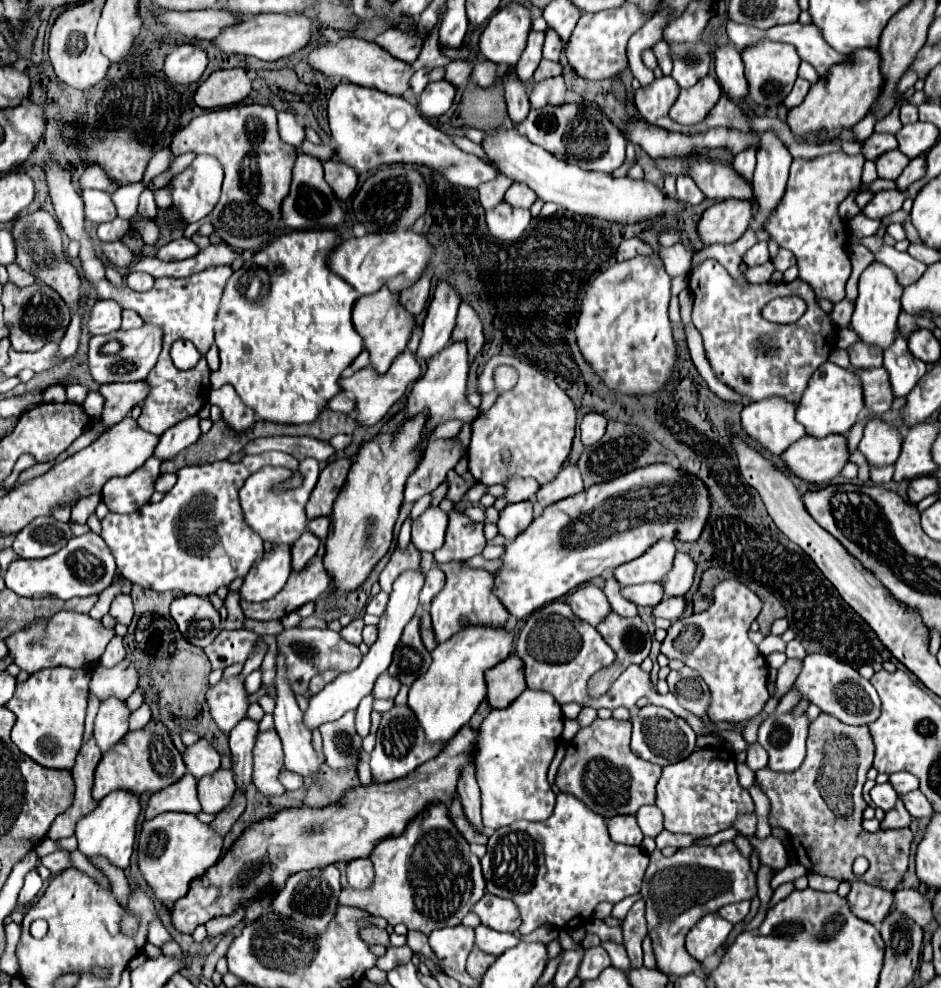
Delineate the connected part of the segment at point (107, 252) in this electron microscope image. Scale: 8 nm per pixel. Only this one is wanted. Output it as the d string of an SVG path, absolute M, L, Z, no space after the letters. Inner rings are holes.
M101 242L101 249L108 262L118 268L128 268L132 264L132 252L122 242Z

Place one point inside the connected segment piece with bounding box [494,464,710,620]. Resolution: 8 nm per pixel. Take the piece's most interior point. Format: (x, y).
(571, 542)

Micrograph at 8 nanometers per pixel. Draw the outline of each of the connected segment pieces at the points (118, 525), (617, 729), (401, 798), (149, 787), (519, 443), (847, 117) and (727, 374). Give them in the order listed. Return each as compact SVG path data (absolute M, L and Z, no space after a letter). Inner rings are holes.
M284 452L244 456L236 464L212 462L206 466L186 466L178 470L176 486L158 504L148 504L134 514L110 512L102 520L100 536L108 544L112 556L116 558L120 574L132 584L140 584L142 588L148 588L148 590L170 591L175 597L181 594L196 594L202 598L208 598L220 586L230 586L230 582L236 578L244 578L250 572L256 558L262 558L264 546L262 546L262 538L244 522L242 508L238 502L238 490L244 486L250 474L254 474L258 468L266 464L286 466L290 470L298 468L298 460Z
M596 718L590 726L580 728L566 744L566 754L556 774L560 792L576 796L606 820L618 814L636 814L640 806L654 804L656 782L660 780L662 768L642 760L630 750L630 734L632 722L616 718Z
M464 726L444 750L410 772L406 778L388 784L370 784L368 788L350 790L336 806L322 810L290 808L276 816L252 824L234 842L234 846L218 860L202 878L194 880L188 894L174 904L172 922L178 932L192 934L198 924L206 924L214 916L232 914L238 904L266 890L270 884L284 886L286 878L300 870L324 868L336 862L352 862L356 858L370 858L380 840L404 834L406 826L422 814L428 804L452 802L456 796L456 782L460 772L474 760L478 732Z
M150 720L142 730L128 732L120 744L116 744L114 750L106 752L96 768L94 776L94 790L92 796L96 802L100 802L104 796L116 790L126 790L132 794L144 794L144 792L160 792L176 780L180 780L186 774L186 766L182 762L180 752L172 744L166 726L160 720Z
M492 356L482 374L478 376L478 394L484 396L494 390L492 372L498 364L510 364L518 370L520 380L514 390L504 392L496 398L494 406L480 412L472 422L472 442L468 446L468 470L480 484L502 484L512 474L522 478L534 478L540 486L548 484L560 472L564 460L570 454L574 428L576 428L576 408L572 400L558 388L554 380L548 380L536 368L520 362L514 356ZM508 448L512 452L510 466L504 466L500 452Z
M856 48L844 62L832 66L808 92L804 102L788 112L788 126L796 136L818 132L826 128L832 136L838 136L840 128L850 128L862 120L884 88L884 74L880 70L880 54L876 48Z
M708 258L688 274L688 290L694 296L692 322L704 338L706 358L716 376L752 402L780 396L798 404L810 376L828 360L836 340L834 326L828 326L826 312L816 304L814 292L804 280L796 278L778 286L748 284L740 288L720 262ZM778 296L800 296L808 306L804 316L794 324L774 324L762 318L762 308Z

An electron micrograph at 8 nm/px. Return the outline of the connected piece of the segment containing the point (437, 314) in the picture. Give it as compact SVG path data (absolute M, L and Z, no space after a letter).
M440 280L422 324L422 340L416 352L418 358L428 360L450 342L460 302L460 292L448 280Z

